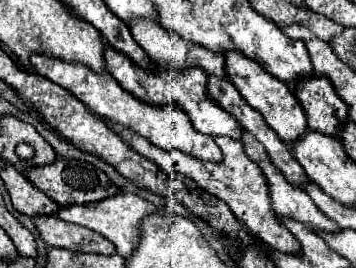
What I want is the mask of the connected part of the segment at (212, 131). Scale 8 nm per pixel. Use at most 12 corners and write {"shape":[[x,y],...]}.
{"shape":[[106,45],[110,75],[148,105],[178,105],[192,127],[240,141],[202,69],[136,69]]}

